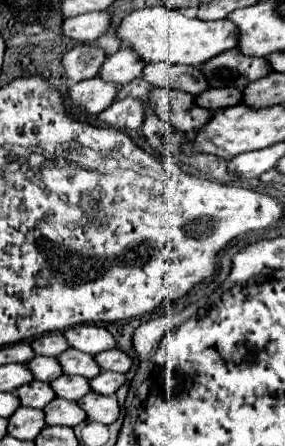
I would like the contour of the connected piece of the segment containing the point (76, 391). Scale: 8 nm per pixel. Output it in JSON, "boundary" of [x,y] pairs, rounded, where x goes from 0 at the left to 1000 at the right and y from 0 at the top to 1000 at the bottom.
{"boundary":[[[207,843],[200,852],[179,857],[179,870],[186,879],[207,888],[207,892],[228,892],[228,897],[277,897],[284,888],[298,888],[319,870],[312,870],[312,857],[291,848],[291,843]]]}

